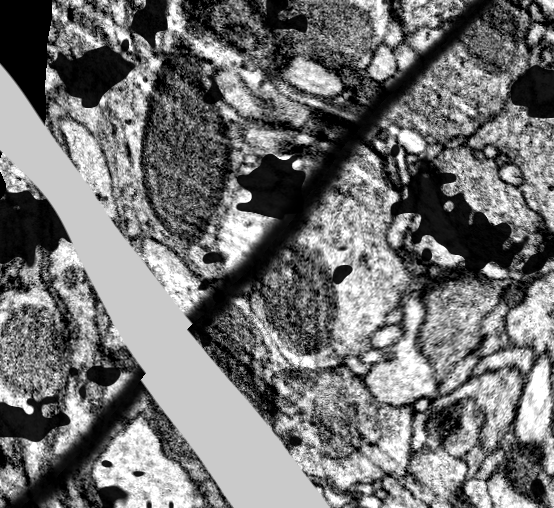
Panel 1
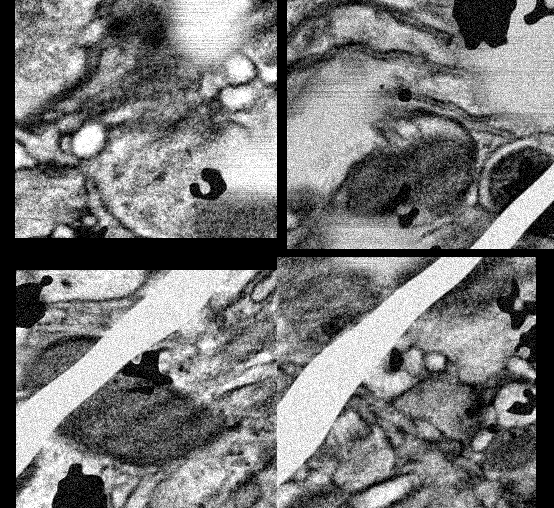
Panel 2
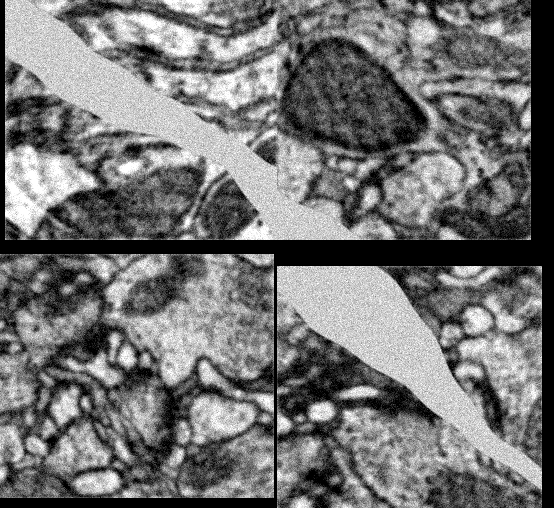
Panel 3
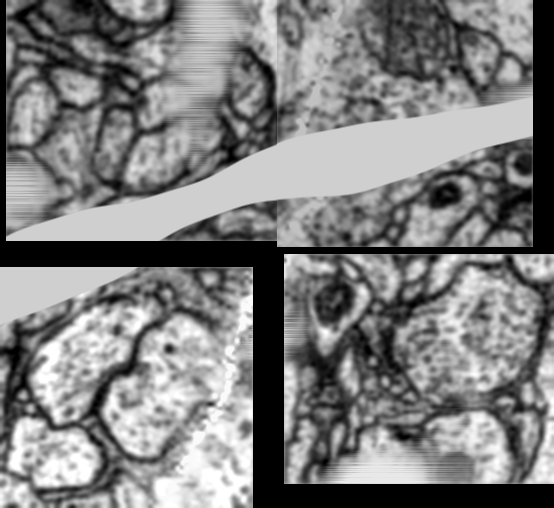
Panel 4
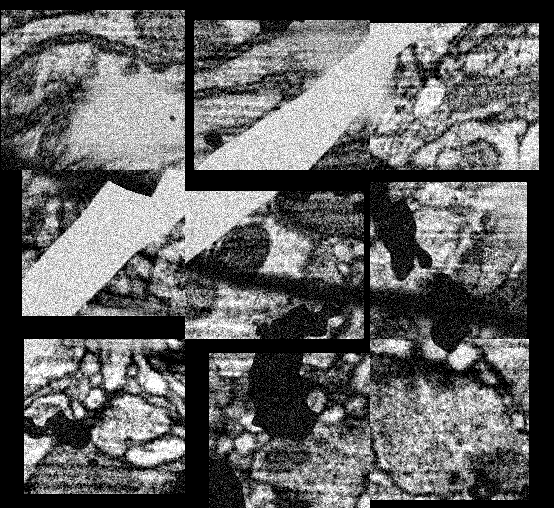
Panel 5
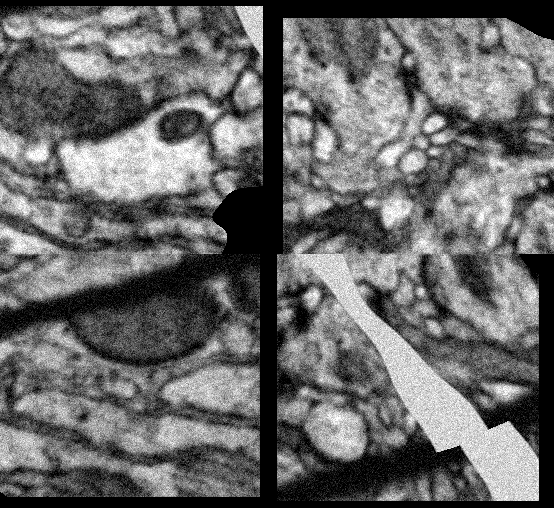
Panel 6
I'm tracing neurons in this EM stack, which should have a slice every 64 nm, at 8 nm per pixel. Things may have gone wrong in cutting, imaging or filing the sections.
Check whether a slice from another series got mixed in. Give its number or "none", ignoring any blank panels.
4

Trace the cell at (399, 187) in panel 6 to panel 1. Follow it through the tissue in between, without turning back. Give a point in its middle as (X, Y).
(308, 75)

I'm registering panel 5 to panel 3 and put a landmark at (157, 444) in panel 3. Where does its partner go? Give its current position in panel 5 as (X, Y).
(221, 433)

